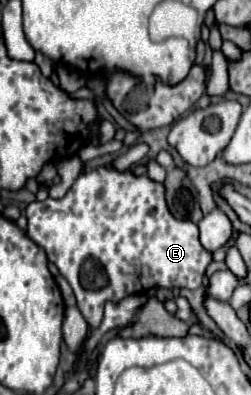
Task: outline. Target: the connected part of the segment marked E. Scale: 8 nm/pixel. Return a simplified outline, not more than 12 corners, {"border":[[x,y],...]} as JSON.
{"border":[[82,172],[26,208],[92,330],[104,304],[202,284],[166,188]]}

